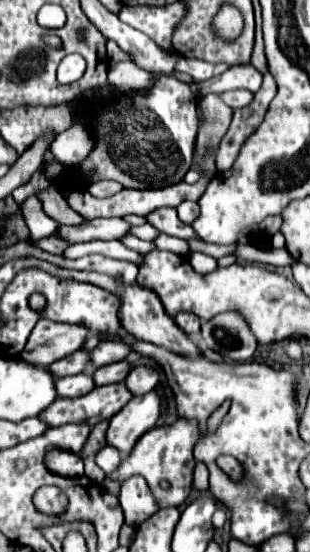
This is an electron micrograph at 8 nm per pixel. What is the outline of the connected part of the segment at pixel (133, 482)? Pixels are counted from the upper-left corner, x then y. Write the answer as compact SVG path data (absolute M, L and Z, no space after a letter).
M132 477L130 481L126 481L126 485L122 485L120 489L118 499L124 511L126 523L130 527L142 525L146 519L150 519L160 509L144 477Z

